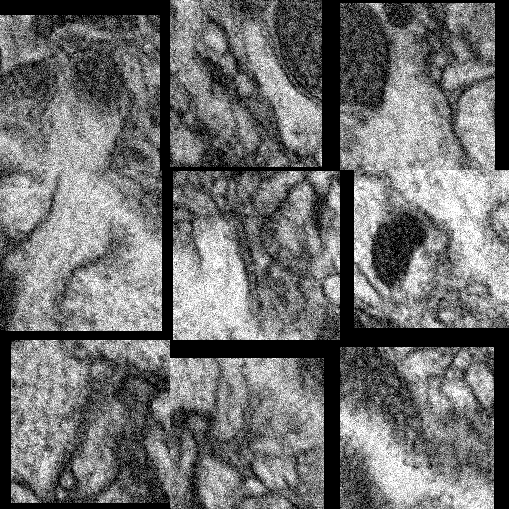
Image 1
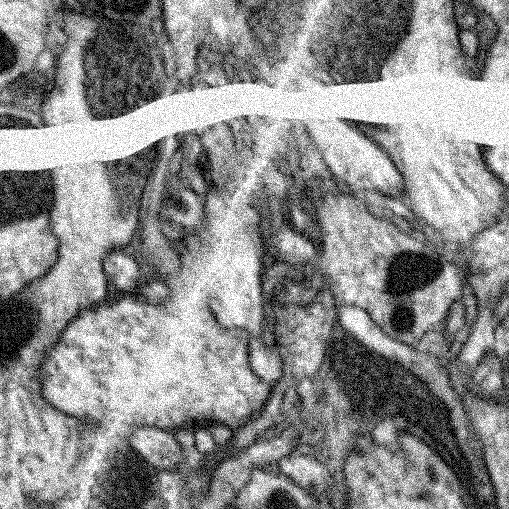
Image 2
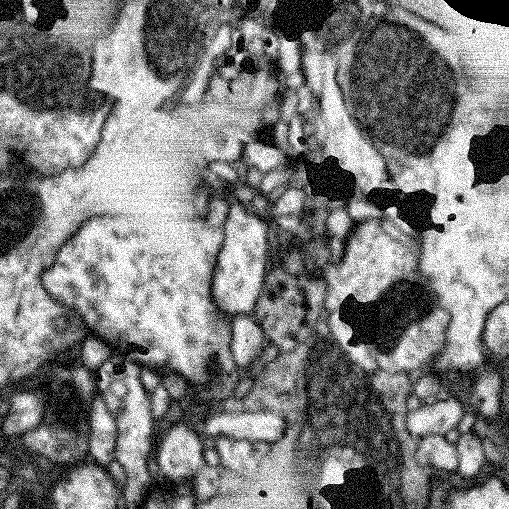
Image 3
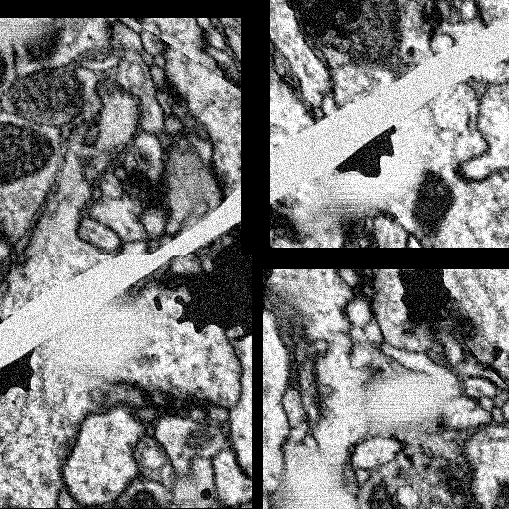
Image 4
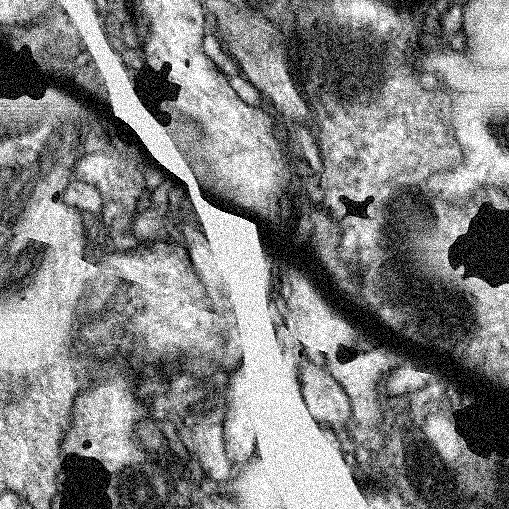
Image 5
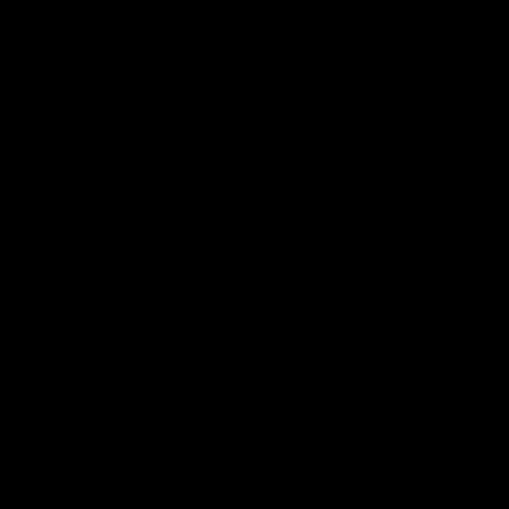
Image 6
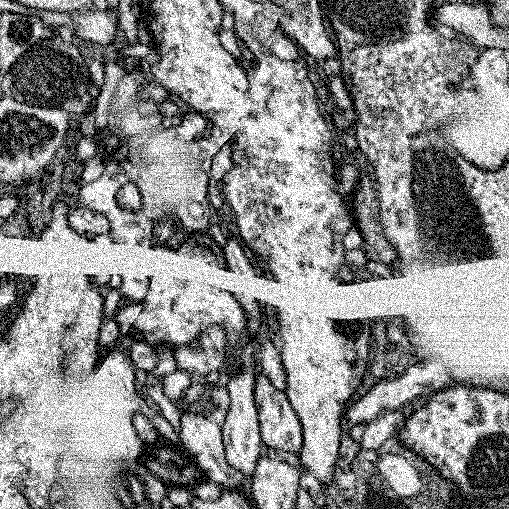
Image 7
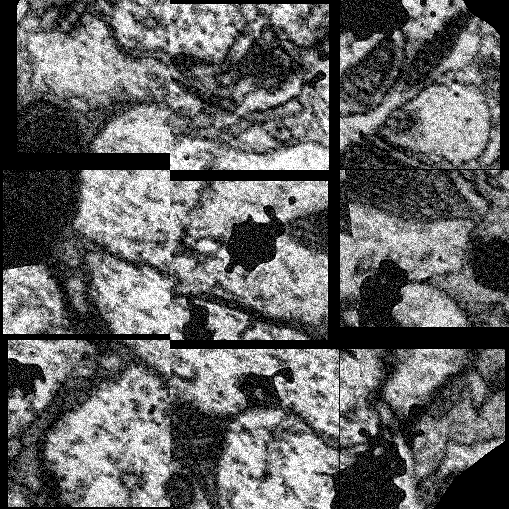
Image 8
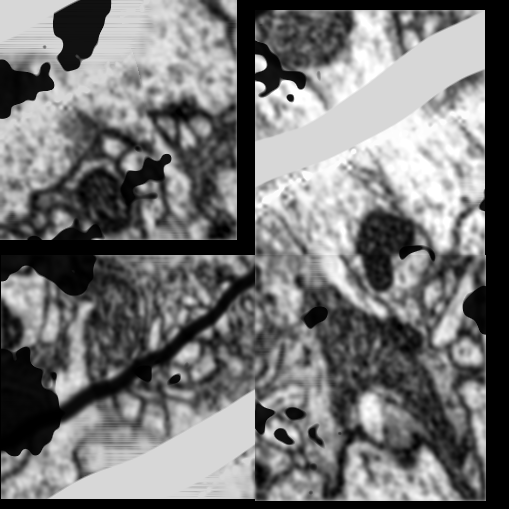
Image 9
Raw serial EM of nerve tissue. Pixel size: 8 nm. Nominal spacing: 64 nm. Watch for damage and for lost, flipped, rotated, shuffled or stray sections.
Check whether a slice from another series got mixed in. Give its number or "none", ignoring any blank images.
8

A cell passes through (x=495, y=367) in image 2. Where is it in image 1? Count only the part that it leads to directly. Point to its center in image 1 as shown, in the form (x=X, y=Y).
(x=447, y=397)

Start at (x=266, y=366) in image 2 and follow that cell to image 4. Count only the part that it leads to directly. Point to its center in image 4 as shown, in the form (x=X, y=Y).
(x=293, y=402)

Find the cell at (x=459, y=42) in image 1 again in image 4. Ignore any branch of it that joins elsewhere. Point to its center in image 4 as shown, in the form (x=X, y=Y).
(x=468, y=10)

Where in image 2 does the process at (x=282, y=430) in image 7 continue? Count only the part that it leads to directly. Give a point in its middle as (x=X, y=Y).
(x=311, y=474)

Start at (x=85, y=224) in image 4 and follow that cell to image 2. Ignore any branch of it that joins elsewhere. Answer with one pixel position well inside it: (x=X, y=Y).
(x=120, y=270)

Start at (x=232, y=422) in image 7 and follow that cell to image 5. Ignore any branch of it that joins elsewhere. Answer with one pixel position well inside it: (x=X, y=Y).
(x=240, y=430)

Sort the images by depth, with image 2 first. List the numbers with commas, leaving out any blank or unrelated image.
2, 9, 3, 1, 4, 5, 7

